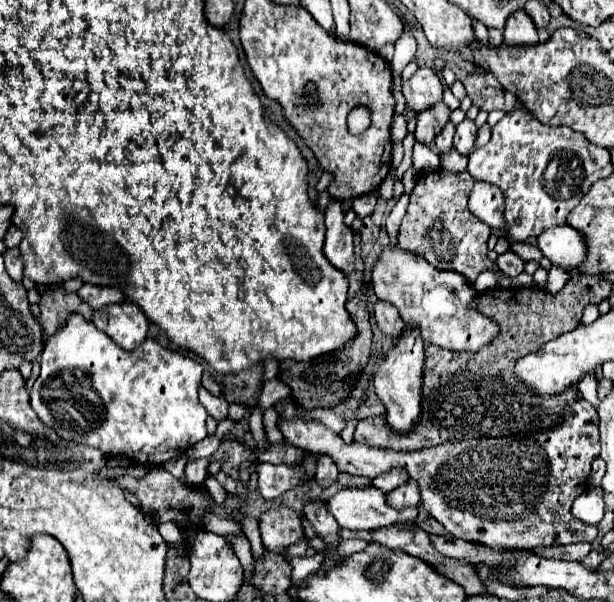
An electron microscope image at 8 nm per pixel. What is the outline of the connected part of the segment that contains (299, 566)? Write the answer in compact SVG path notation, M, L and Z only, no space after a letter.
M317 552L313 558L303 556L303 558L287 558L287 560L289 560L289 563L292 566L291 581L293 582L293 585L295 585L298 582L301 582L303 578L307 578L311 572L319 570L321 560L323 560L323 554Z

